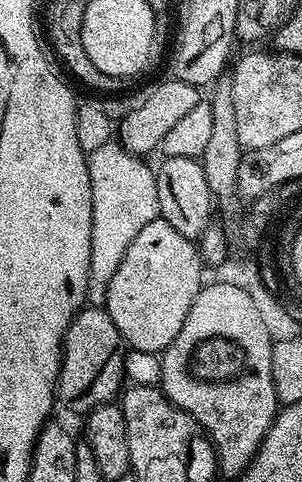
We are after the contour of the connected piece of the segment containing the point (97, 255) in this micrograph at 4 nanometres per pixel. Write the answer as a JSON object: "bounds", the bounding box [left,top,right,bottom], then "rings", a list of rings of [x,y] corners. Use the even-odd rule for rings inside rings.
{"bounds":[86,140,160,307],"rings":[[[113,140],[94,148],[86,155],[92,197],[92,223],[90,224],[90,272],[88,273],[87,305],[103,307],[110,280],[126,256],[126,248],[146,224],[160,217],[156,171],[147,166],[143,157],[129,153],[119,141]]]}

